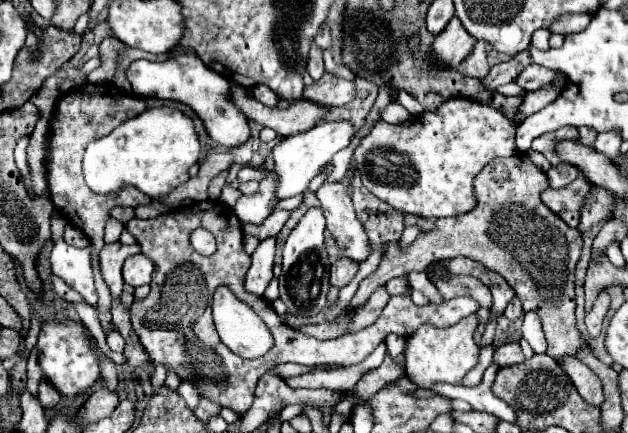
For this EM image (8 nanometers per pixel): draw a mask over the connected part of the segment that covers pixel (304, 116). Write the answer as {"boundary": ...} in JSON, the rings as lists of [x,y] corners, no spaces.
{"boundary":[[[230,84],[232,102],[248,120],[254,120],[262,126],[276,130],[280,136],[292,136],[296,132],[306,132],[314,128],[320,120],[326,118],[328,106],[320,106],[312,100],[296,100],[288,108],[268,108],[260,104],[254,96],[246,92],[246,88]]]}

